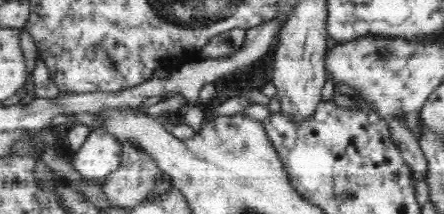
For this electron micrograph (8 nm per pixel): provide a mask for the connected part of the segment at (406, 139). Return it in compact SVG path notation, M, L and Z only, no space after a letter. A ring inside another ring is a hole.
M391 117L387 119L393 142L400 149L401 156L412 170L412 177L416 181L427 177L428 160L419 145L418 138L412 130L406 128L402 119Z

